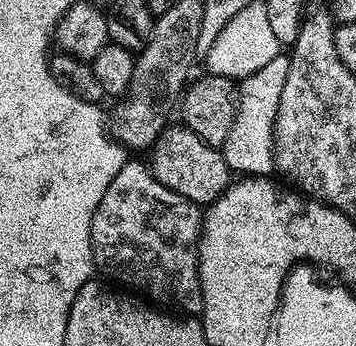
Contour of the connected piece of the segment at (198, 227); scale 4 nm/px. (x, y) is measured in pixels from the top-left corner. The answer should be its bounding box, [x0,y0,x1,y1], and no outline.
[91,157,204,317]

